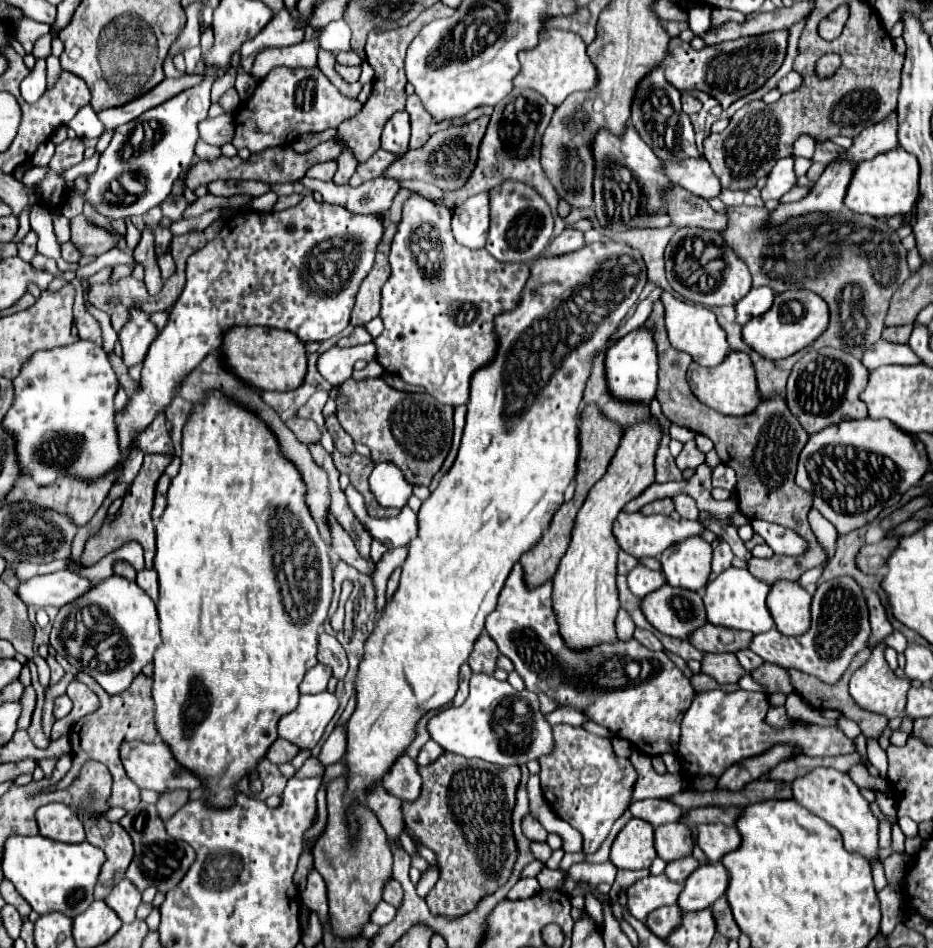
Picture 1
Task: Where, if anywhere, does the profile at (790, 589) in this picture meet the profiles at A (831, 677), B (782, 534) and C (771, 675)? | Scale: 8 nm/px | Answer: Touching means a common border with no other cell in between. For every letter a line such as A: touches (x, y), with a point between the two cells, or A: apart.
A: touches (810, 621)
B: apart
C: apart

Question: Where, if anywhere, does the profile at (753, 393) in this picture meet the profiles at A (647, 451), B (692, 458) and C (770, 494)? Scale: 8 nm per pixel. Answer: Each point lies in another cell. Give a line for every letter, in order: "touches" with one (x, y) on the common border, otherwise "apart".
A: apart
B: apart
C: touches (712, 407)

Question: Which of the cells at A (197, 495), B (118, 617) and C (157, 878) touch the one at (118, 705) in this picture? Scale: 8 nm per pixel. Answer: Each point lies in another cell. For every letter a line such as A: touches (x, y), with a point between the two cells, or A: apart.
A: touches (154, 708)
B: touches (103, 688)
C: touches (134, 807)

